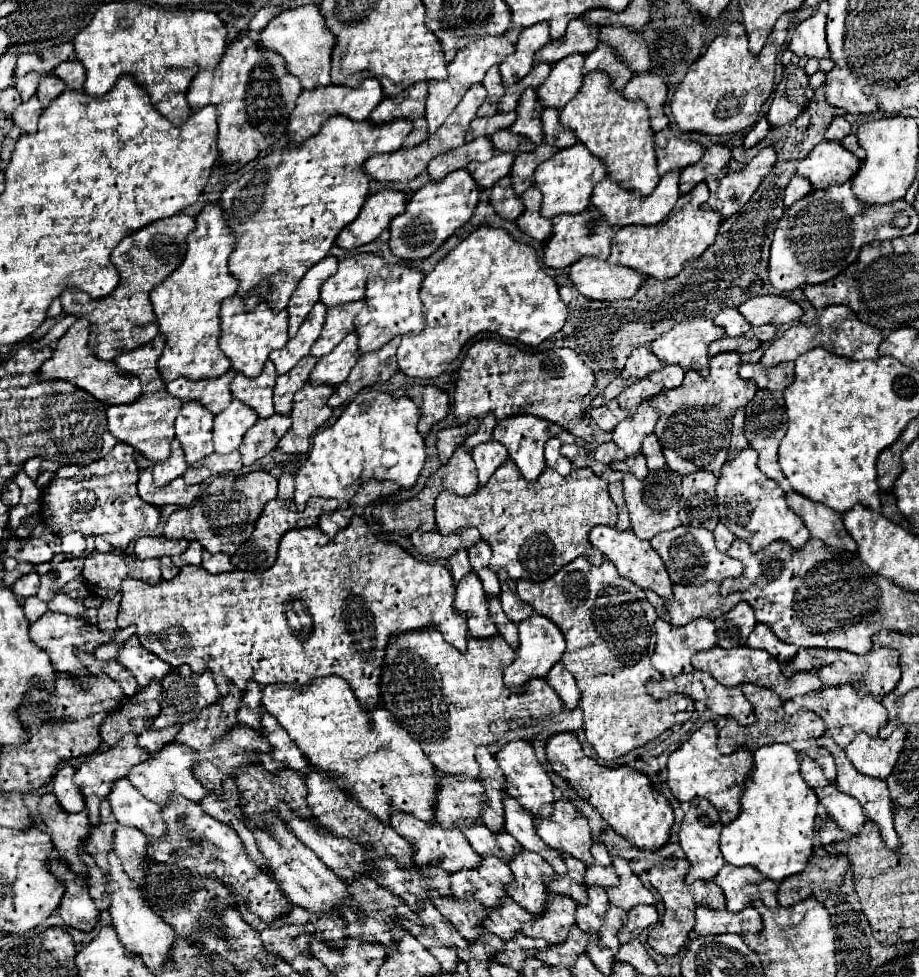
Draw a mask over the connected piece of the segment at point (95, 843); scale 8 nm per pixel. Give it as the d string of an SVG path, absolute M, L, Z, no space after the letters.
M106 803L102 805L102 811L106 811L106 817L102 817L102 823L98 827L92 827L92 835L88 837L84 849L86 853L90 853L94 857L94 861L98 863L98 867L106 873L106 851L112 851L112 837L114 837L114 829L116 829L116 819L112 815L110 809L106 809Z

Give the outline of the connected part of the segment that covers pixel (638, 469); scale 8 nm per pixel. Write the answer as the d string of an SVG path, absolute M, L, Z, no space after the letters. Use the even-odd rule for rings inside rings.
M640 453L640 455L634 455L634 457L628 457L626 461L622 463L612 463L610 465L614 471L622 471L622 473L632 473L636 475L638 479L646 479L648 475L648 467L646 467L646 457Z

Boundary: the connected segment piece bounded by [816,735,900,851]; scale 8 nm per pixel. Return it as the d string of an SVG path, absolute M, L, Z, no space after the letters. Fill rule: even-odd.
M830 735L820 737L816 743L818 743L820 747L826 747L826 749L832 753L834 761L836 761L836 767L838 767L836 787L838 787L838 791L856 797L856 799L860 801L862 809L864 809L864 815L866 815L870 821L874 821L874 823L878 825L880 835L882 835L886 847L892 849L892 851L898 851L898 849L900 849L900 841L898 841L898 835L896 835L896 831L894 831L894 807L892 807L892 801L890 801L890 795L888 795L888 785L886 785L882 779L874 779L874 777L866 777L866 775L858 773L858 771L854 769L854 765L848 761L848 757L844 755L844 749L840 749L840 747L834 743L834 739L832 739Z

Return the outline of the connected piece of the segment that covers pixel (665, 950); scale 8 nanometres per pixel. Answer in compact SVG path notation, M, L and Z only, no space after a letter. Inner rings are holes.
M668 859L662 865L650 869L648 873L648 881L662 895L666 907L662 921L650 929L650 939L648 939L648 945L660 955L676 955L684 947L690 931L694 929L694 907L704 905L710 909L726 909L726 897L714 881L696 881L692 885L684 883L688 867L690 863L684 859Z

